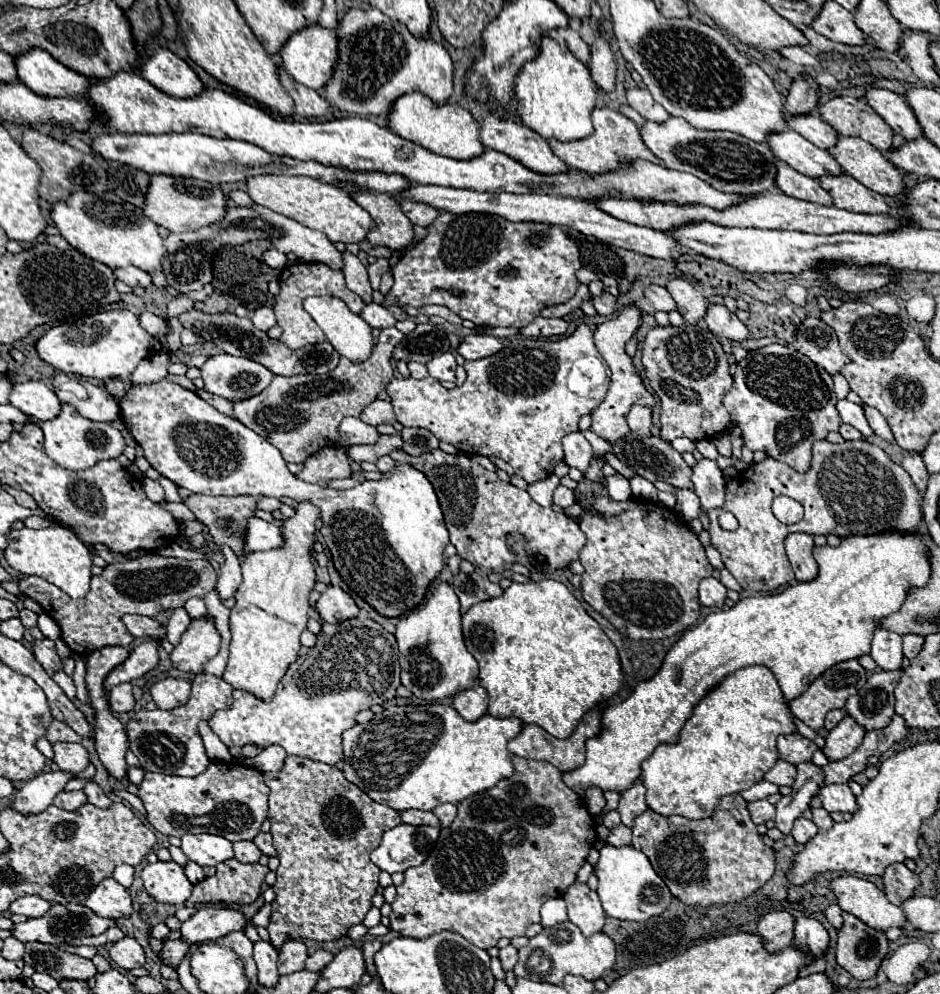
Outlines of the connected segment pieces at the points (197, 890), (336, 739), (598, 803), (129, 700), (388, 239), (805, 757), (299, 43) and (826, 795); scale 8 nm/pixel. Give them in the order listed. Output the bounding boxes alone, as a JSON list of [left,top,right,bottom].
[[189,858,267,904],[209,618,399,764],[587,788,605,816],[107,684,135,712],[351,192,413,250],[777,732,819,764],[279,24,337,90],[819,784,857,812]]

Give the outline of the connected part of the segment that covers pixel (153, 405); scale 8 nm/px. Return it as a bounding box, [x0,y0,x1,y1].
[119,380,449,618]

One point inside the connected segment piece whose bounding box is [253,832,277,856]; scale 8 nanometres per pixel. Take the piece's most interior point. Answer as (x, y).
(263, 841)

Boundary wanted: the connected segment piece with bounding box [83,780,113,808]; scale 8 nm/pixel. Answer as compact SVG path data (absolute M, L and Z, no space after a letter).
M93 780L85 784L83 792L87 794L87 802L97 806L97 808L109 808L113 804L113 800L103 792L103 788L97 782L93 782Z

